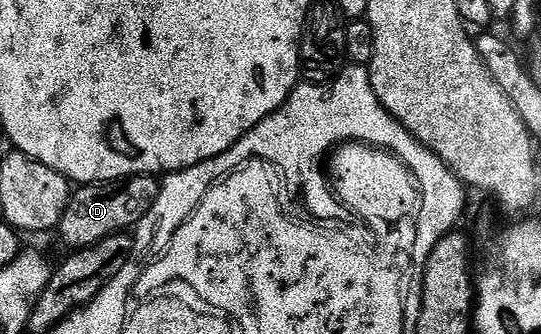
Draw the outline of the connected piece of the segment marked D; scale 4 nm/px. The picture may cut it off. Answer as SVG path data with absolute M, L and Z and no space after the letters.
M142 176L126 178L119 182L102 182L100 184L85 184L72 191L67 212L63 212L63 220L59 227L59 235L74 251L87 250L100 244L104 238L113 234L123 234L132 231L132 226L140 227L151 207L156 203L159 193L159 182L156 177Z

